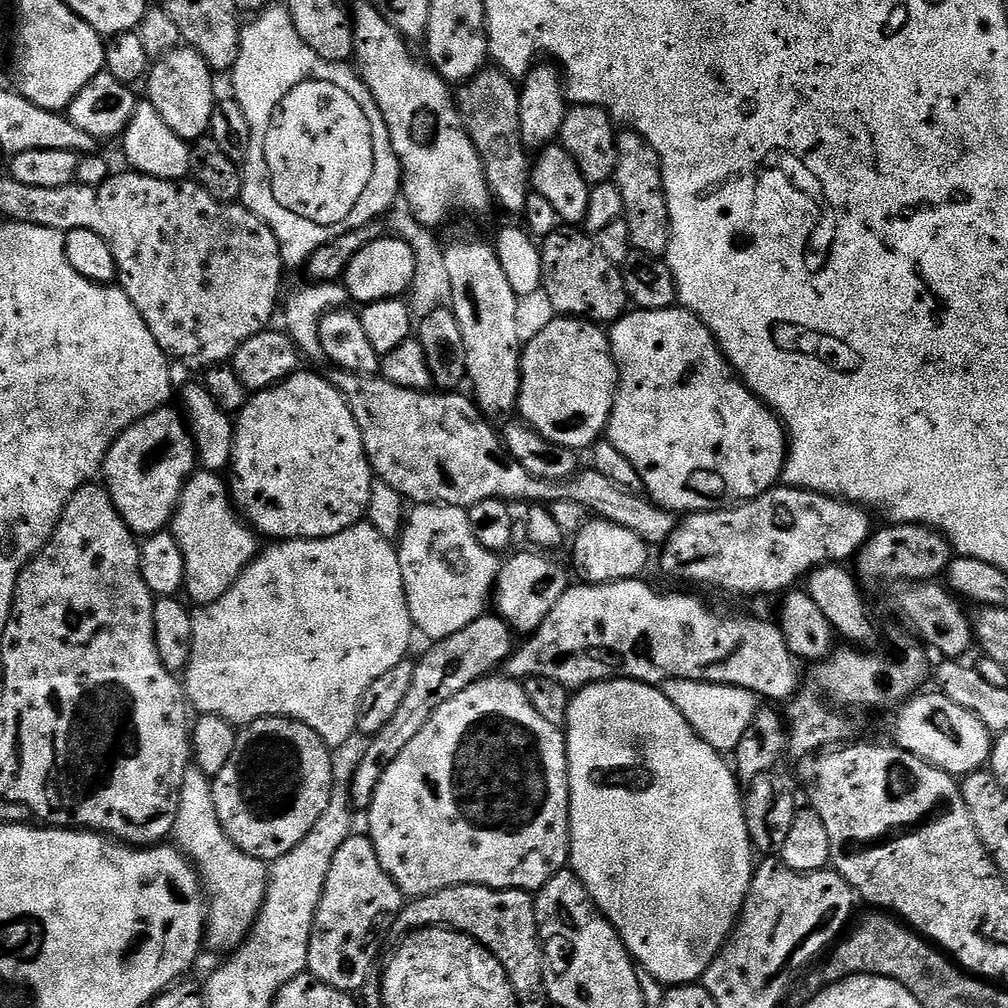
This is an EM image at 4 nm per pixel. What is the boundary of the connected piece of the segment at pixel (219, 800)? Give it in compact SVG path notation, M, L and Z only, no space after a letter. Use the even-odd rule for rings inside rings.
M267 716L247 725L236 737L230 762L212 781L218 822L234 846L265 862L290 854L330 806L332 756L310 726L287 716Z

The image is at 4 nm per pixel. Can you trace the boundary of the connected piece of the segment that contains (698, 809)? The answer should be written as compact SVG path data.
M601 680L599 684L587 684L585 688L579 689L568 701L566 739L568 741L568 839L570 841L571 871L576 873L576 877L582 882L582 886L586 886L586 890L590 894L590 898L596 904L597 910L612 923L614 930L620 936L620 941L628 947L628 955L632 957L633 961L635 961L641 969L652 974L657 982L663 986L697 983L697 981L703 977L706 969L712 965L712 960L717 956L721 948L723 948L729 936L732 935L736 921L740 919L740 911L744 905L744 899L748 893L748 887L752 881L754 871L754 859L752 860L752 856L754 857L754 849L748 837L748 831L746 830L742 788L736 779L733 765L729 763L729 761L727 764L727 762L724 761L727 759L725 759L721 753L716 752L714 746L707 744L690 726L690 722L686 722L686 718L682 718L682 714L678 714L678 710L674 710L670 698L666 698L659 687L650 684L640 684L637 680Z

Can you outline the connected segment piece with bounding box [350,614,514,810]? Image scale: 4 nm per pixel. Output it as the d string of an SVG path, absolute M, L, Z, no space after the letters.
M483 614L476 621L470 622L465 629L451 634L445 640L435 641L432 649L425 654L421 660L415 661L416 669L414 678L410 681L410 690L406 690L406 698L402 698L394 718L378 730L376 736L367 741L368 749L360 756L356 764L356 773L352 776L350 783L350 799L353 809L367 810L372 805L374 790L378 790L378 782L382 774L386 774L386 766L410 746L410 741L418 735L418 730L430 722L430 718L454 694L466 690L474 682L485 679L489 674L495 673L496 668L505 663L514 651L514 633L511 626L495 614Z

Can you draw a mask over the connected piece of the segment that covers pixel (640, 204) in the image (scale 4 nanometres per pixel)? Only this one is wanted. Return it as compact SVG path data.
M624 130L616 137L616 175L614 183L618 186L618 190L622 190L623 219L626 226L630 226L630 242L633 249L651 256L663 257L667 253L668 243L672 237L670 214L668 213L668 203L664 193L664 171L654 146L650 146L647 140L637 132Z

